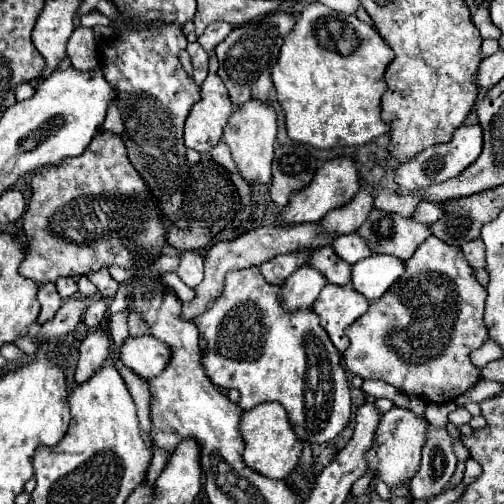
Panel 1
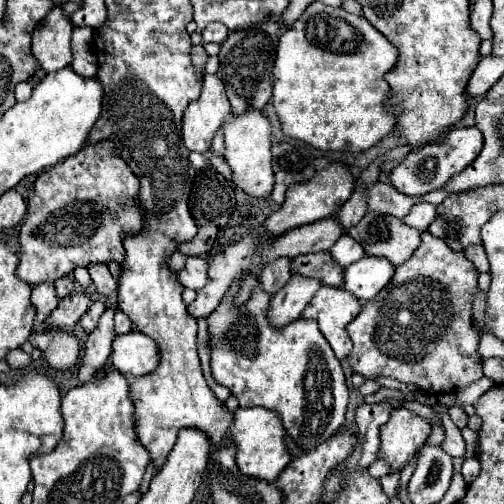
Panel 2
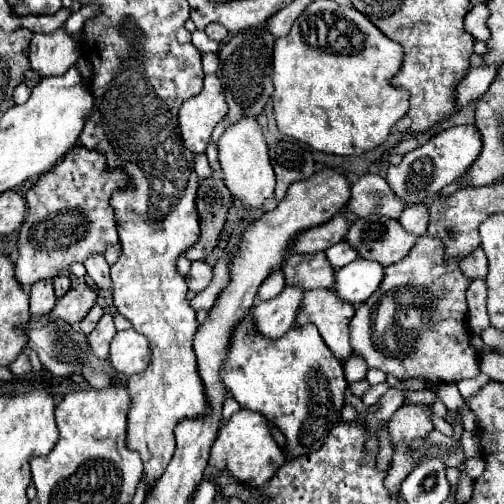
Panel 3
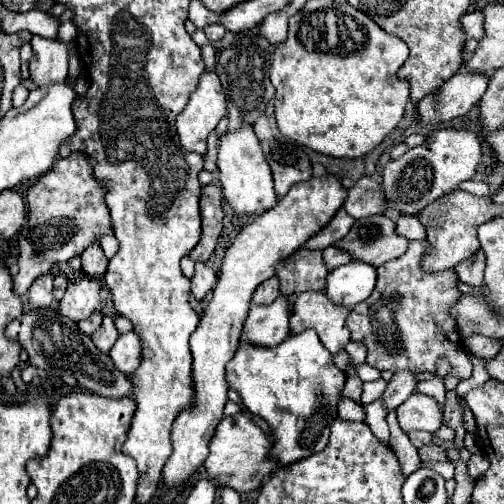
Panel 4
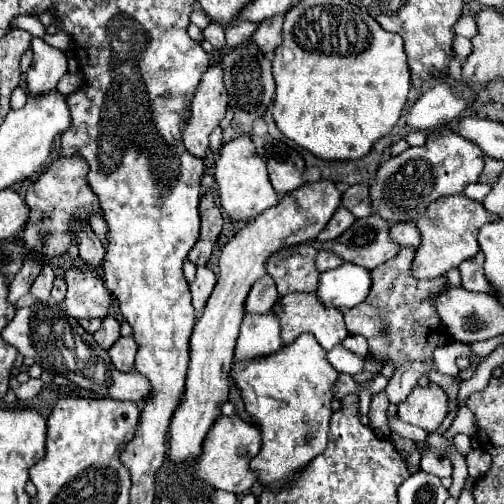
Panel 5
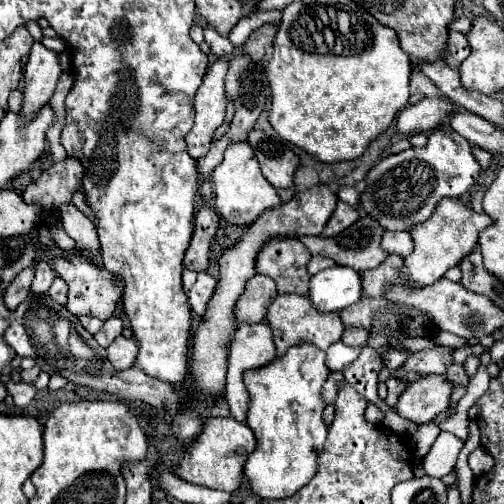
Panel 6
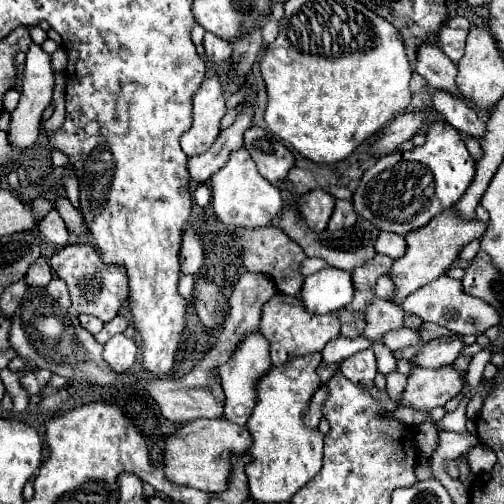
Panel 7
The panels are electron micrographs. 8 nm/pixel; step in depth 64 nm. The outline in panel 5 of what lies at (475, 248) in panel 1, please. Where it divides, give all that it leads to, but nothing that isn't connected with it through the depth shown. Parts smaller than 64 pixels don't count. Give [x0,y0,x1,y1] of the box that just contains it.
[458,252,492,294]

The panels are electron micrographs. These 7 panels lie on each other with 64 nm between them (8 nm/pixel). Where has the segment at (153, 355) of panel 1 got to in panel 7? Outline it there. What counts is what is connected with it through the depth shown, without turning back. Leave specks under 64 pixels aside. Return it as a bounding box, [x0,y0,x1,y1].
[104,334,138,372]

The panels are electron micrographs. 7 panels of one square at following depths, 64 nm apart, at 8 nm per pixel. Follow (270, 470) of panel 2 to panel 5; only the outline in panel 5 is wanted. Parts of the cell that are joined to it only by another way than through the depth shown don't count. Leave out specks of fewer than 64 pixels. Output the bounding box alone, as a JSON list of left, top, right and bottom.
[194,414,262,494]

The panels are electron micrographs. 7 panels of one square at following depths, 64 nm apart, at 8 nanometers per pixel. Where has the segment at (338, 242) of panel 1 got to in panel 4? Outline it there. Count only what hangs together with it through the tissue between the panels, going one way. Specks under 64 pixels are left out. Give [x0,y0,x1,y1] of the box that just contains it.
[322,246,352,270]

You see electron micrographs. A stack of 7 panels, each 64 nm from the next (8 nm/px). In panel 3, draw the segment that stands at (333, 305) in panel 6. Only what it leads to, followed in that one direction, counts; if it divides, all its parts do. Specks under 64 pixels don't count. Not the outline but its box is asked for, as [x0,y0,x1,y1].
[334,258,384,306]

